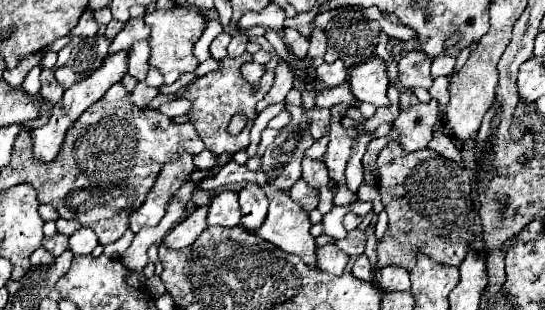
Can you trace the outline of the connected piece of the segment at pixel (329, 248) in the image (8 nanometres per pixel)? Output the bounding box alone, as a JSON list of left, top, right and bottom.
[317,245,349,275]

